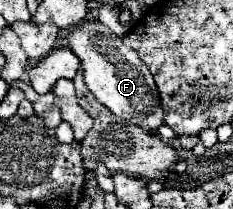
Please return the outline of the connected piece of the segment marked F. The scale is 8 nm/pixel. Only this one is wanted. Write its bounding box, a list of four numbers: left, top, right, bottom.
[68,20,164,132]

